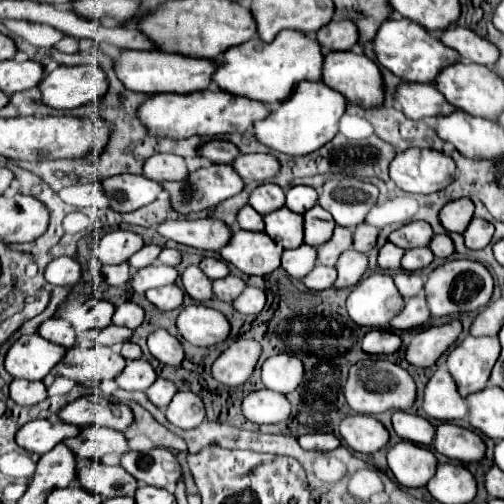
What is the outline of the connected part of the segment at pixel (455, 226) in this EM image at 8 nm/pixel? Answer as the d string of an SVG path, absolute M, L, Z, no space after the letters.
M457 198L441 208L439 222L447 232L463 232L473 218L473 202L469 198Z

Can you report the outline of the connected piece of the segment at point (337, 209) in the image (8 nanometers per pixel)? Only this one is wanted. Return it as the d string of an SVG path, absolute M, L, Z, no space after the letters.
M333 178L323 184L317 204L331 212L339 226L355 228L365 220L365 214L377 202L379 190L357 178Z

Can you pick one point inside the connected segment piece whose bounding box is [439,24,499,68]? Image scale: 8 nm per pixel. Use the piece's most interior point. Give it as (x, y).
(471, 48)

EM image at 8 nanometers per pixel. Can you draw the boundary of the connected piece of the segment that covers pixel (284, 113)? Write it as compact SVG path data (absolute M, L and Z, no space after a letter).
M301 82L287 100L269 106L269 116L257 120L251 128L251 134L257 142L271 150L289 156L305 156L333 140L339 128L339 118L345 112L345 104L347 100L323 82Z

